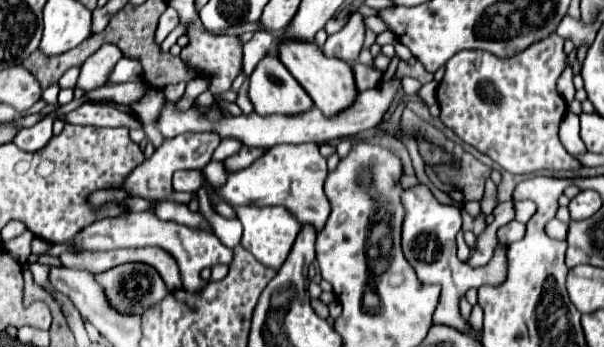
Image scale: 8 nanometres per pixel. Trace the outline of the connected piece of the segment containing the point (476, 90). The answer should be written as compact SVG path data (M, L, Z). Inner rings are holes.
M552 33L548 39L528 47L526 51L510 57L496 59L486 51L460 51L444 65L444 77L438 85L436 97L440 119L462 141L488 155L502 169L510 173L536 173L542 169L576 169L580 163L562 147L558 139L558 125L566 115L566 101L556 91L556 81L566 69L564 39Z

